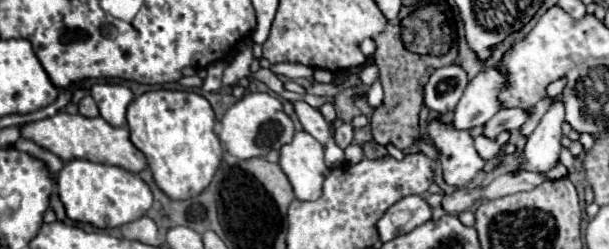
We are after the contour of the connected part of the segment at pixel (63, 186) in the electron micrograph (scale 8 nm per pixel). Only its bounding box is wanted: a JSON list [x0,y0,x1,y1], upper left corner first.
[57,159,153,229]

